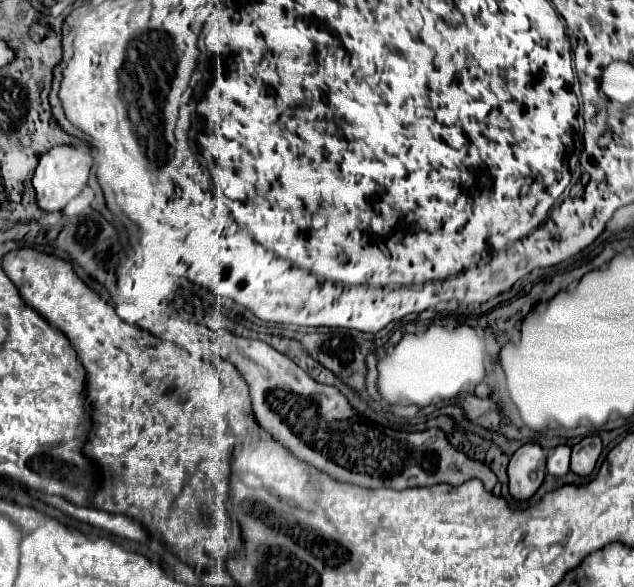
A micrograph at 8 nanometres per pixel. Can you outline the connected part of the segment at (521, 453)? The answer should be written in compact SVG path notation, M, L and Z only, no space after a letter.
M540 445L520 447L508 465L508 487L516 501L528 501L544 481L546 457Z

